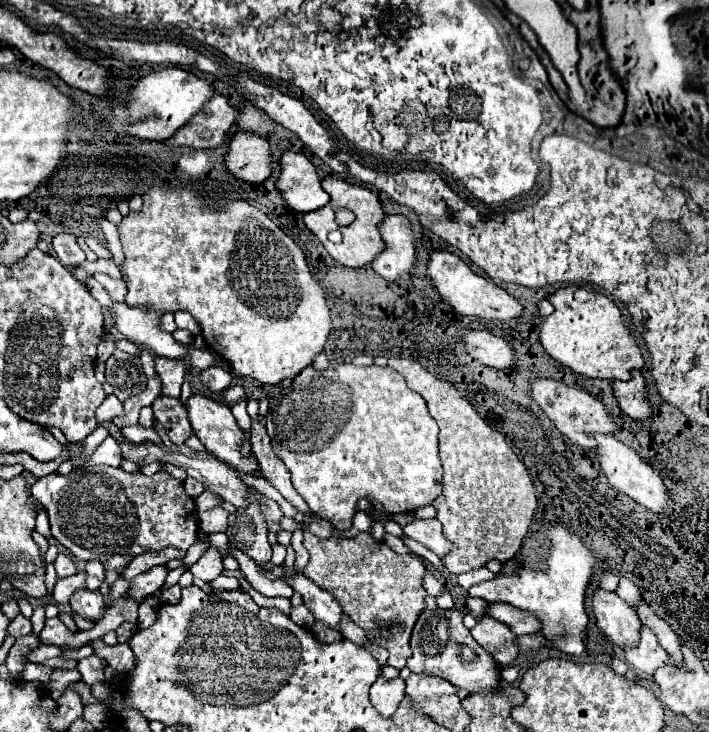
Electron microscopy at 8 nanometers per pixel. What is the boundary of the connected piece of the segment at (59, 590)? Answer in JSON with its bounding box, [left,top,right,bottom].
[53,572,87,604]

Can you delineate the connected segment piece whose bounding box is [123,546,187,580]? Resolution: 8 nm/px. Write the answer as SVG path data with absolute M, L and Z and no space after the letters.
M167 546L167 548L163 548L163 550L157 550L157 552L139 554L139 556L135 556L135 560L131 560L131 564L125 568L123 578L131 580L131 578L135 578L135 576L139 576L139 574L143 574L143 572L147 572L147 570L151 570L153 566L167 564L167 562L173 560L173 558L185 558L185 554L187 554L187 552L183 552L183 550L179 550L179 548L171 548L171 546Z

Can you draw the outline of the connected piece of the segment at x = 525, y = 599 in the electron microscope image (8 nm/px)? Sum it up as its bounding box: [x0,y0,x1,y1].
[469,526,597,656]

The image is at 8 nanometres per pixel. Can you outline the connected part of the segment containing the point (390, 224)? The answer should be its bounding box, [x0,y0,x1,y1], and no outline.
[371,216,417,282]

